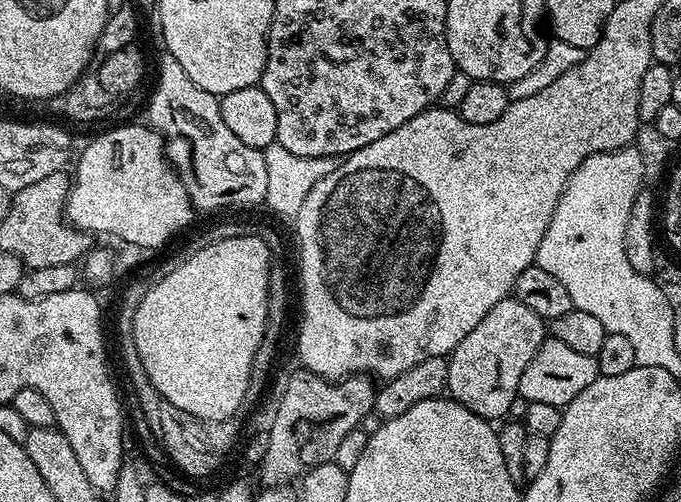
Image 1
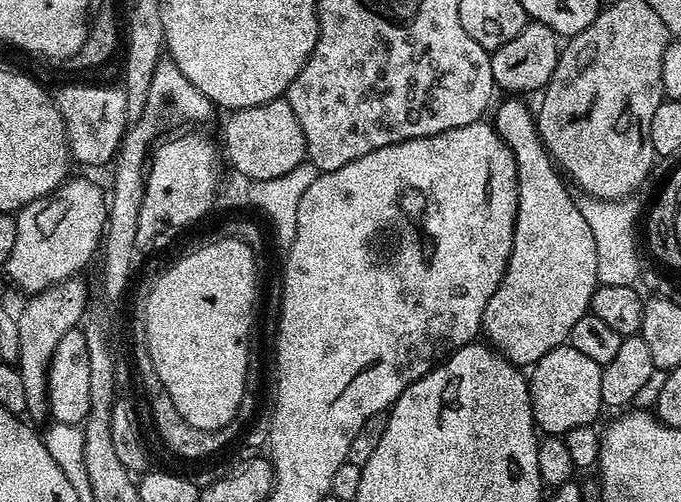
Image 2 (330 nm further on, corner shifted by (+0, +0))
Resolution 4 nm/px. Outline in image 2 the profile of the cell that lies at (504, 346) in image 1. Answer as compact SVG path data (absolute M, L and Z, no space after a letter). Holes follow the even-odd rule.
M504 99L508 100L495 105L494 127L496 133L504 139L504 145L512 152L516 163L516 189L520 201L516 207L514 242L504 271L504 281L498 290L494 290L494 298L486 302L482 332L485 337L488 335L487 343L510 363L531 366L550 354L550 350L565 343L570 330L574 330L574 322L589 315L592 296L598 287L598 250L594 246L594 234L590 234L590 225L586 223L586 218L582 218L582 210L576 205L576 196L568 193L569 185L565 177L558 171L552 157L546 154L540 132L536 129L533 109L528 109L520 101L523 99Z

